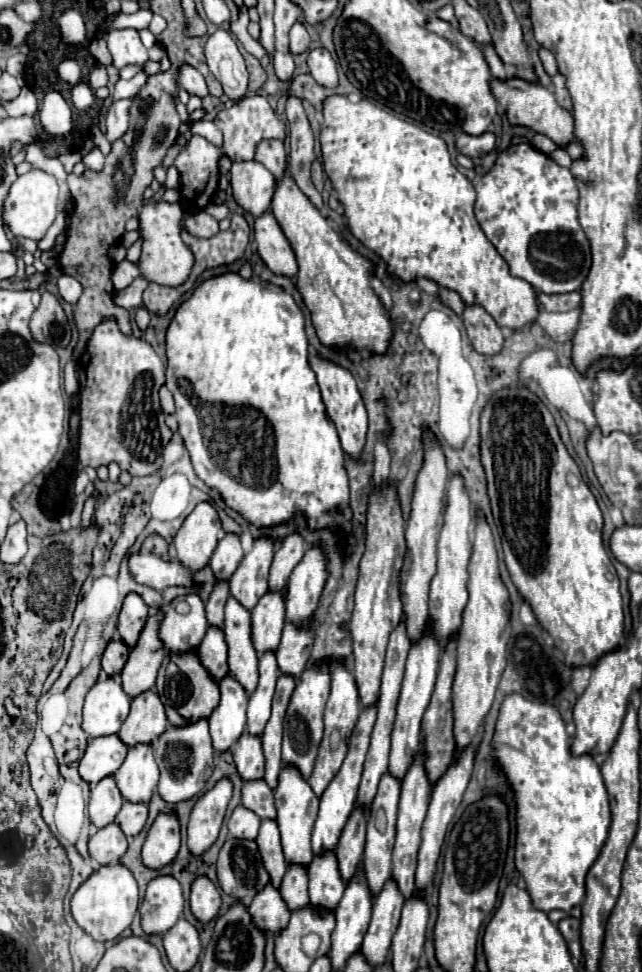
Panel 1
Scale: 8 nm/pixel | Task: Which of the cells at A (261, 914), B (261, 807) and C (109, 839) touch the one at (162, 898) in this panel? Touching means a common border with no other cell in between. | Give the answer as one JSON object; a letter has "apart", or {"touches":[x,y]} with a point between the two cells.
{"A":"apart","B":"apart","C":"apart"}

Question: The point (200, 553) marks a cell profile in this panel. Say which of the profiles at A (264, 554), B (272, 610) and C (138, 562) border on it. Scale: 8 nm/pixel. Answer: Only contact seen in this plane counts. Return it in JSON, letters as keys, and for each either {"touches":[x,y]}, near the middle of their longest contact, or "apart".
{"A":"apart","B":"apart","C":{"touches":[182,564]}}

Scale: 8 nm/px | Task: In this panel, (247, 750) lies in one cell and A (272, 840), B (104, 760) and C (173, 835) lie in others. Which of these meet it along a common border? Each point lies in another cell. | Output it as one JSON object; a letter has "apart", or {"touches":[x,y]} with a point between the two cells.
{"A":"apart","B":"apart","C":"apart"}

